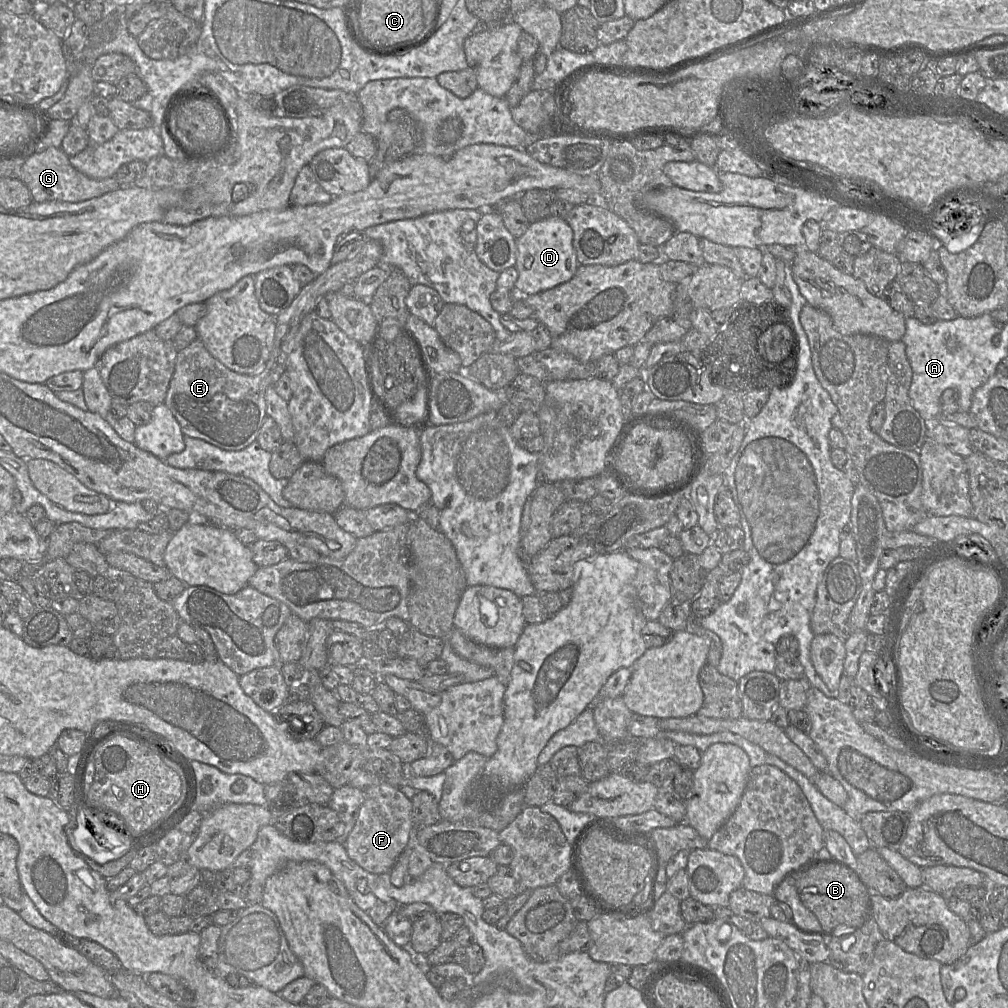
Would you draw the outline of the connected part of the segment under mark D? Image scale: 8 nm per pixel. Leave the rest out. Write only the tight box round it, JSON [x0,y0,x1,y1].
[514,217,579,295]

